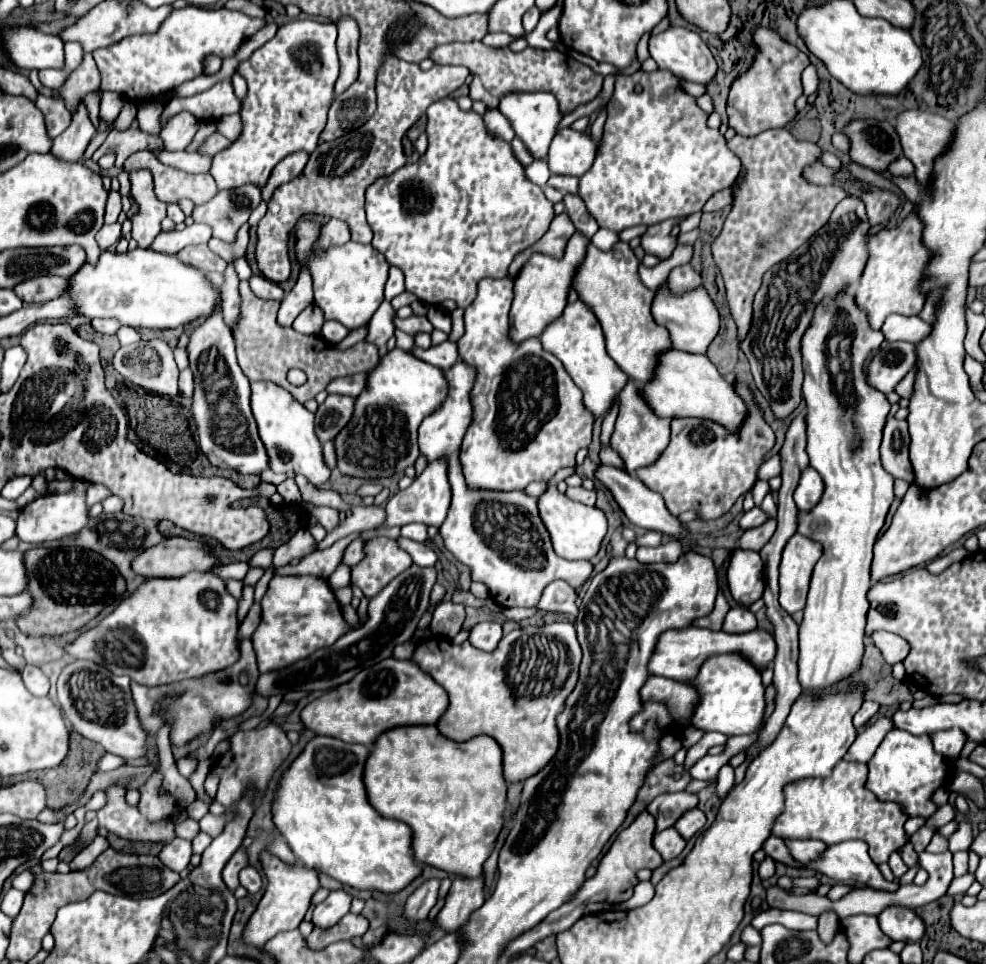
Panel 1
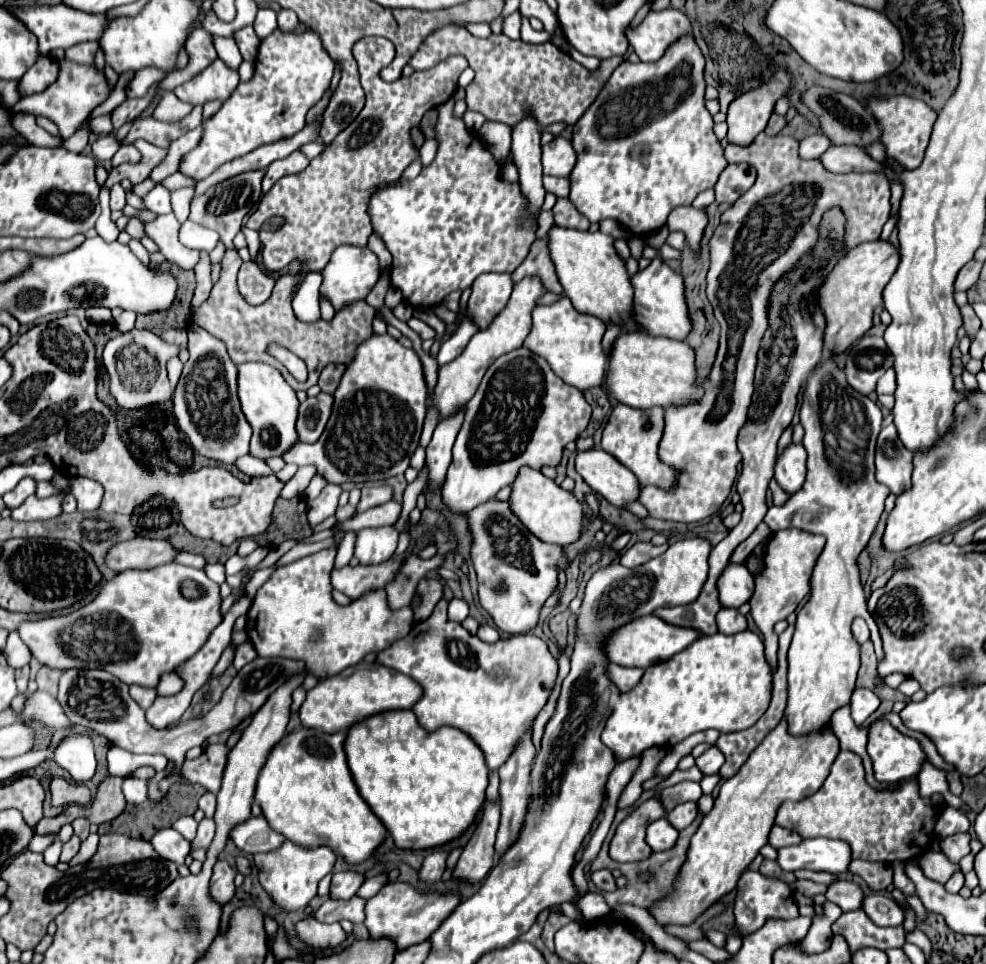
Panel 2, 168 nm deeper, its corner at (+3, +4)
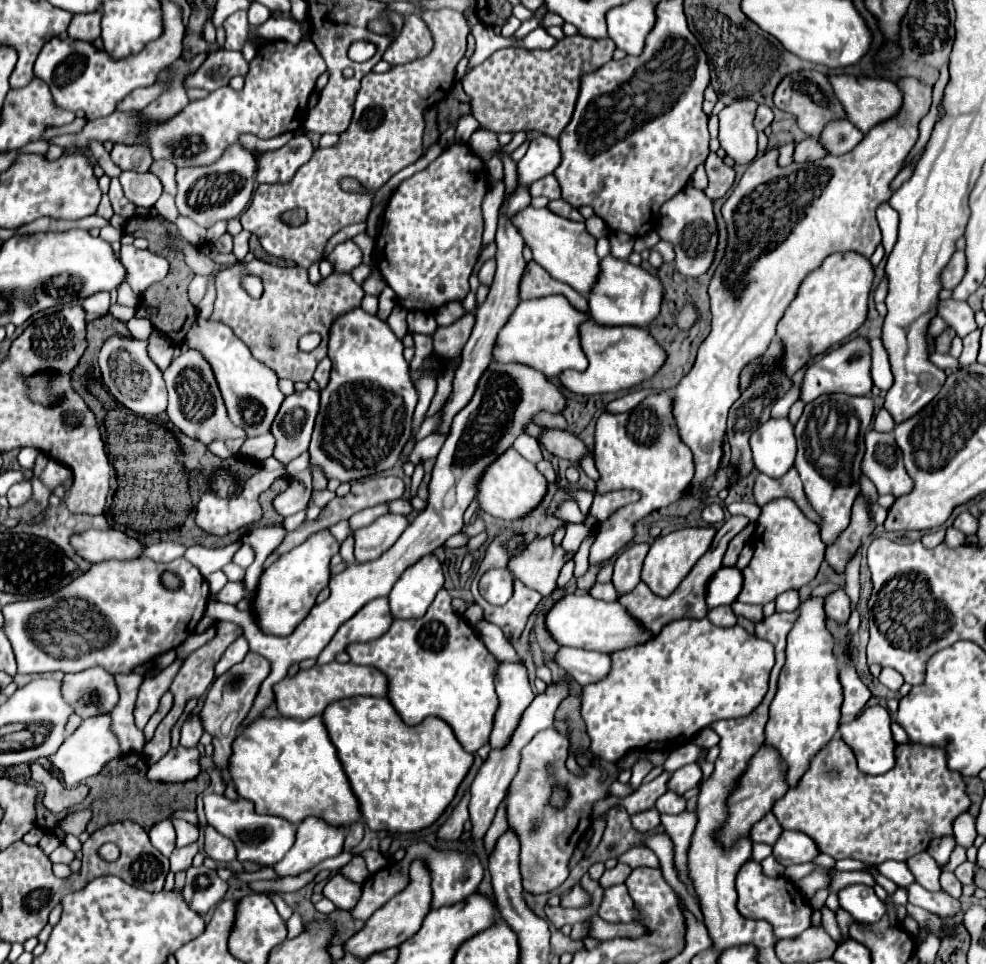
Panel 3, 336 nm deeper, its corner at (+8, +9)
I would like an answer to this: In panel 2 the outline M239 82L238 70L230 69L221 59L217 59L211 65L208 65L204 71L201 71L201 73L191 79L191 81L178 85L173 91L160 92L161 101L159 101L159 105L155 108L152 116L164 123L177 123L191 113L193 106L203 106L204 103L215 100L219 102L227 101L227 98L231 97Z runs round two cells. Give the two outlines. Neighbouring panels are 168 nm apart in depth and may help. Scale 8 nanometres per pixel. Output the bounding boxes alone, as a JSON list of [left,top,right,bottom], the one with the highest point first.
[[173,59,239,106],[153,91,193,123]]

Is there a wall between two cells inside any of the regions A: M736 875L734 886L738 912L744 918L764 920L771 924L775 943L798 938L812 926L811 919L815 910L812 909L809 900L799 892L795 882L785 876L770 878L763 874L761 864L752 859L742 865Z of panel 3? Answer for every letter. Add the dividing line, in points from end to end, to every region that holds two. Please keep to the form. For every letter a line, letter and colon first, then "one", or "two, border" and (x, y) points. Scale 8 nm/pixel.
A: one

